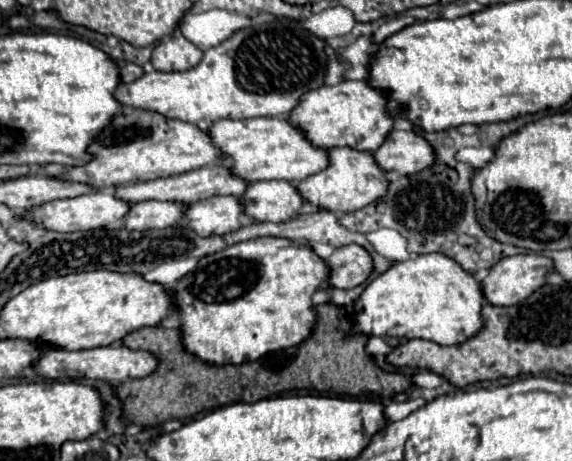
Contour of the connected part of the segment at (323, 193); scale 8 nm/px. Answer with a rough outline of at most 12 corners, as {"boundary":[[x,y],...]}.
{"boundary":[[330,149],[300,181],[308,203],[350,213],[388,193],[372,153]]}

